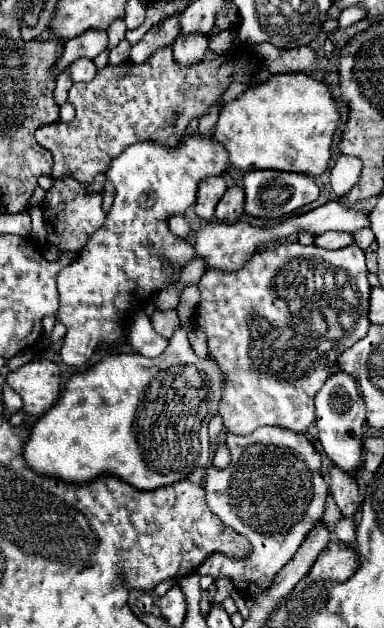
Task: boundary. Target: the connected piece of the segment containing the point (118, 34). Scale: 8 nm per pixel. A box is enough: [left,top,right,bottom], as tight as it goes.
[107,18,125,50]

